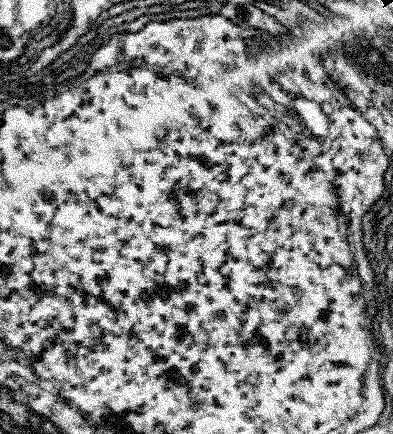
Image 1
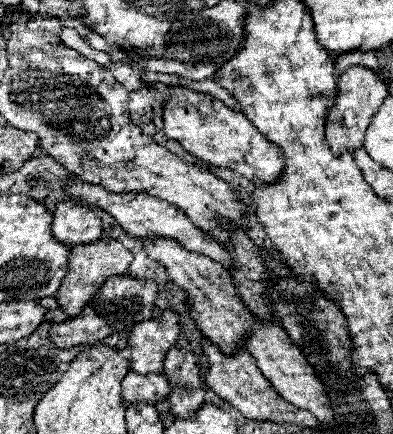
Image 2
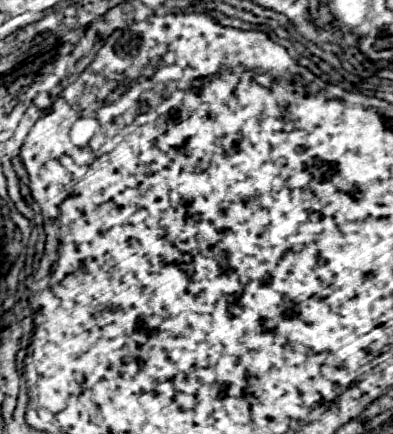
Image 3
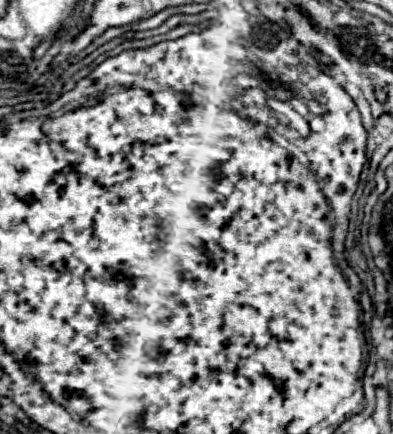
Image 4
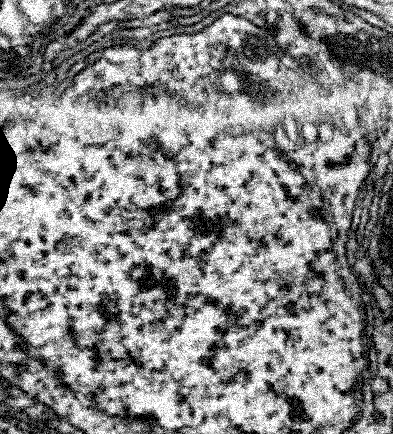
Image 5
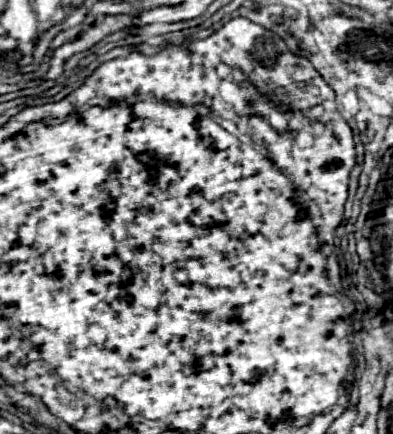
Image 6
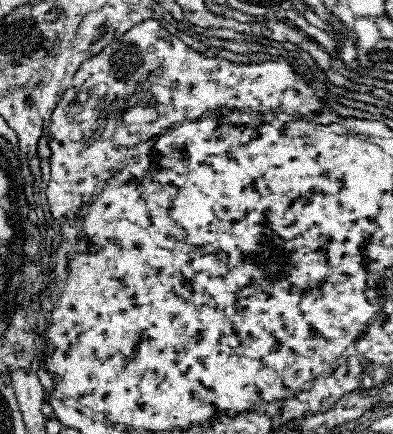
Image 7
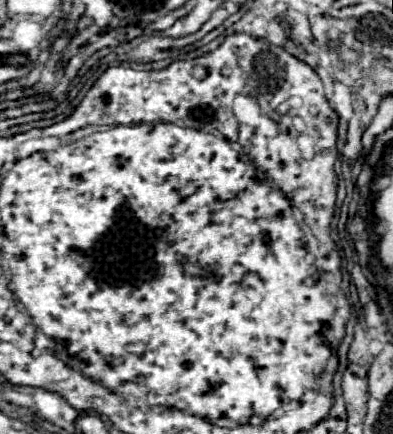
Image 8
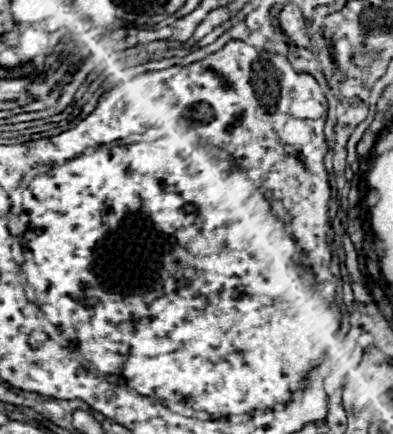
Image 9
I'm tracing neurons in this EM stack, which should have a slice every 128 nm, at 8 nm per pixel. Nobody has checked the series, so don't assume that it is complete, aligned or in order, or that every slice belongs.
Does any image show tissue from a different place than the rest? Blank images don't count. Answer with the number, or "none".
2

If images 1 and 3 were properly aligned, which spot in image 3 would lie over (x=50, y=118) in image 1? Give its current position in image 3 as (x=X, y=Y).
(x=335, y=113)

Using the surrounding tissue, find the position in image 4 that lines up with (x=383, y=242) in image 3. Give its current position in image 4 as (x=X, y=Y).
(x=7, y=250)

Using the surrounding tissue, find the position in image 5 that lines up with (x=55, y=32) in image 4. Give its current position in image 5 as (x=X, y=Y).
(x=49, y=24)

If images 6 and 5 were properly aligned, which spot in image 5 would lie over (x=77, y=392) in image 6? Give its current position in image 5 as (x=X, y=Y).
(x=85, y=392)

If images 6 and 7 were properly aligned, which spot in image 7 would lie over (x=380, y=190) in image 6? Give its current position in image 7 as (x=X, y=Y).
(x=12, y=190)

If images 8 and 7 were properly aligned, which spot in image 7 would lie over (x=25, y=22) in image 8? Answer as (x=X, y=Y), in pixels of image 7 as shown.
(x=367, y=22)

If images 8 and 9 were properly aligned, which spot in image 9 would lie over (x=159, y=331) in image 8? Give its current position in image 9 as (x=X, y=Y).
(x=163, y=335)

